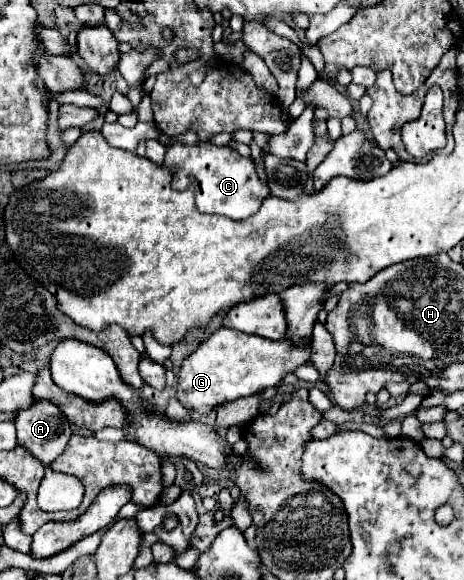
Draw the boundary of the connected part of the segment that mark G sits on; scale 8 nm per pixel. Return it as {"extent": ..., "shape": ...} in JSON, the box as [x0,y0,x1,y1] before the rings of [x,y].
{"extent":[177,327,311,413],"shape":[[[221,327],[183,361],[177,383],[177,399],[189,409],[209,413],[213,407],[225,401],[235,401],[239,397],[261,393],[269,387],[279,387],[285,375],[293,373],[299,365],[307,365],[311,355],[311,341],[293,343],[289,337],[271,341],[259,335]]]}

